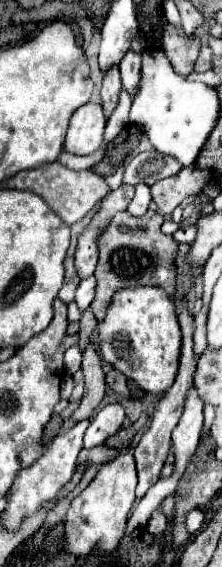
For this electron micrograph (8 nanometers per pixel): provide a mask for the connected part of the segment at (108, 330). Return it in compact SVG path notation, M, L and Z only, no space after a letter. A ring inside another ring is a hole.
M161 287L121 289L115 293L105 321L99 323L101 355L123 375L131 377L141 391L165 393L179 371L181 329L175 301Z

